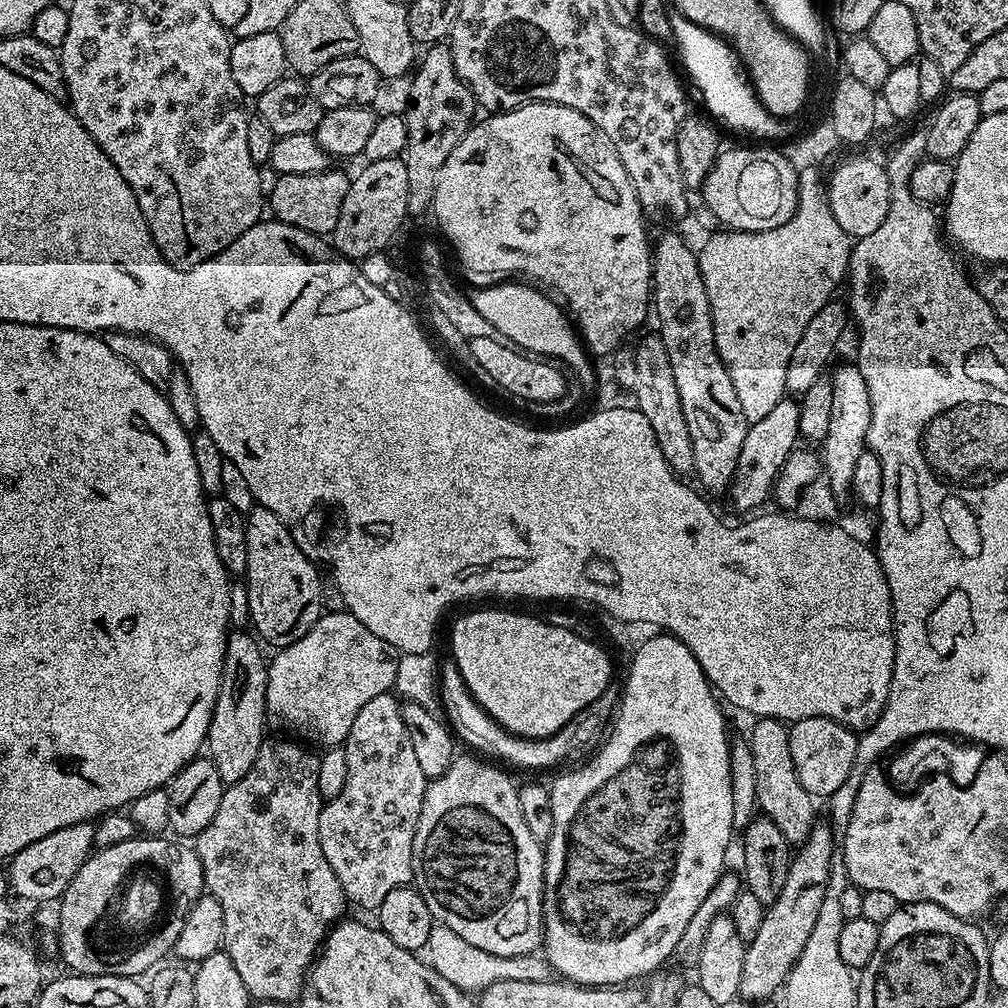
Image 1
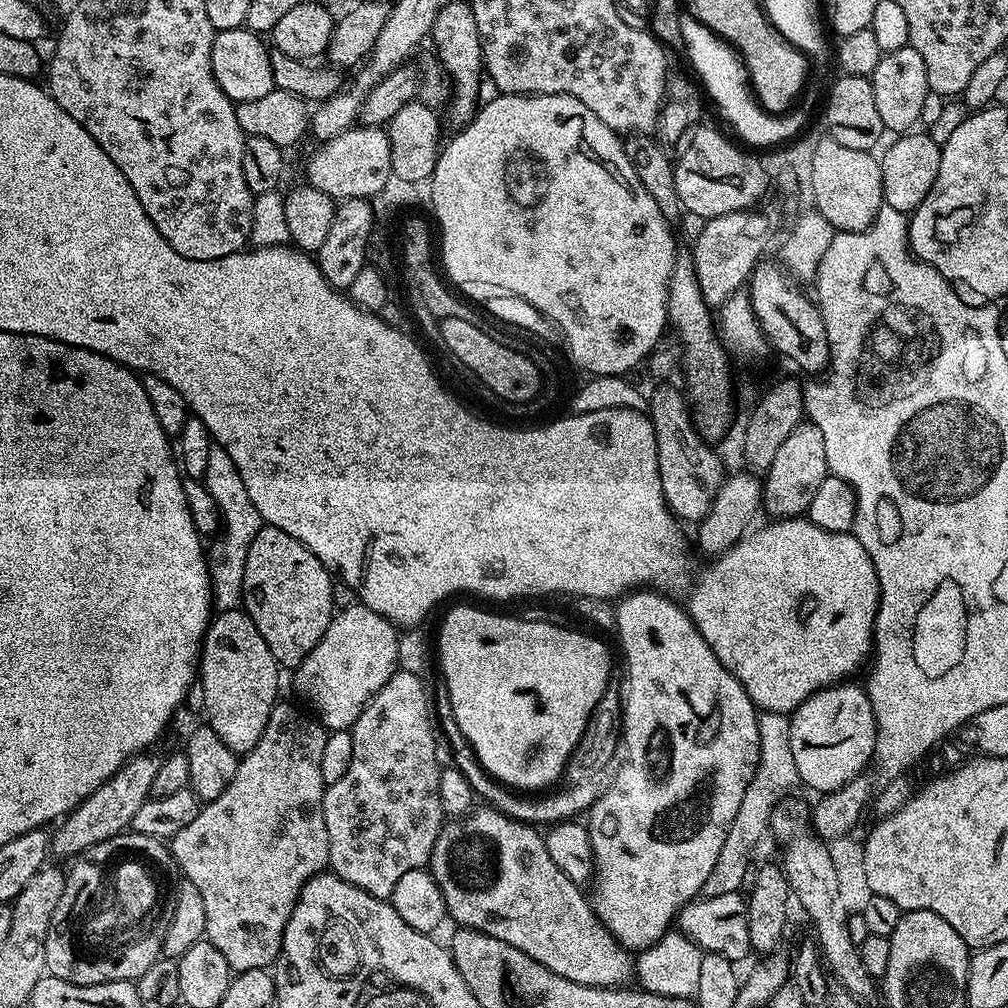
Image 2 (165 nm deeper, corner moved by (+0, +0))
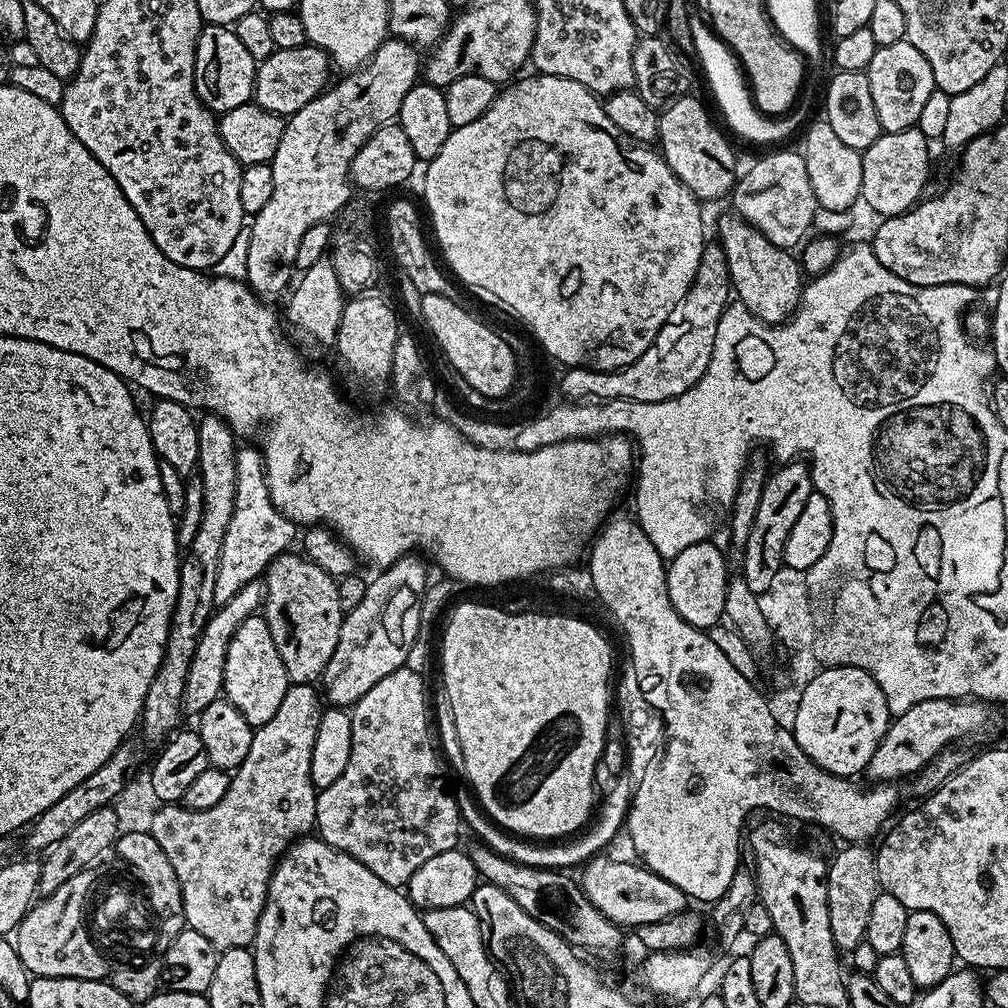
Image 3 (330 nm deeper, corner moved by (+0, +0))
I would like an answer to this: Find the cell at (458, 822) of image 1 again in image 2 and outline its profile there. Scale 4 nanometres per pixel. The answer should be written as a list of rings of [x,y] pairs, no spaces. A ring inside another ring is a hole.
[[[480,807],[469,812],[463,818],[456,818],[445,823],[444,827],[440,829],[438,838],[434,842],[434,850],[427,862],[427,867],[431,871],[434,882],[438,882],[438,886],[442,890],[442,898],[448,907],[448,916],[451,919],[456,919],[455,923],[459,927],[473,928],[479,932],[490,934],[494,938],[502,938],[502,942],[510,942],[510,946],[522,950],[522,954],[534,958],[539,964],[546,966],[554,974],[558,974],[570,982],[578,982],[586,986],[598,986],[599,988],[618,988],[627,985],[634,976],[633,953],[629,949],[623,948],[610,934],[610,930],[606,930],[604,923],[596,917],[596,911],[592,908],[589,897],[585,893],[584,896],[580,893],[583,892],[581,885],[575,884],[570,878],[566,878],[566,874],[562,874],[562,870],[558,870],[558,866],[554,866],[554,858],[550,858],[550,850],[546,850],[544,836],[541,833],[536,833],[539,831],[533,825],[508,817],[506,814],[500,813],[496,808]]]

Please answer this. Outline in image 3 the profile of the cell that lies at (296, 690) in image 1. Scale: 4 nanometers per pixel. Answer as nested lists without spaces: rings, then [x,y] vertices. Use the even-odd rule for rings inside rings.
[[[406,554],[376,574],[380,576],[371,577],[366,598],[346,613],[342,630],[338,630],[338,646],[326,662],[322,696],[329,705],[351,709],[382,678],[407,665],[410,646],[414,646],[420,629],[424,593],[430,584],[427,567],[419,555]]]

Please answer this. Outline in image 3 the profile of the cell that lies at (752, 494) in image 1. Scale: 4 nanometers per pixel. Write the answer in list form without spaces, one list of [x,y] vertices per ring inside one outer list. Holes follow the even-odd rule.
[[[708,540],[698,542],[694,546],[690,546],[689,549],[682,550],[682,554],[678,554],[666,564],[668,569],[666,590],[670,594],[670,602],[674,606],[674,610],[678,610],[678,614],[682,614],[682,618],[686,618],[686,622],[690,622],[690,626],[705,630],[709,630],[725,619],[724,607],[726,606],[727,584],[730,577],[728,564],[724,561],[719,546],[712,543]]]

